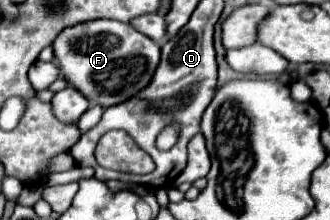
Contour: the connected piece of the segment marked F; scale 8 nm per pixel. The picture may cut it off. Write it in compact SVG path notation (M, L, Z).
M91 20L67 26L53 40L57 68L67 84L79 90L91 106L111 108L139 94L149 86L161 62L161 46L119 20Z

